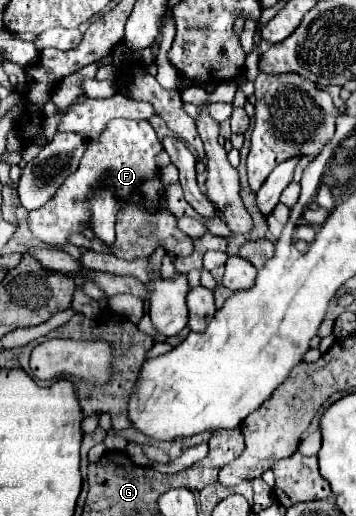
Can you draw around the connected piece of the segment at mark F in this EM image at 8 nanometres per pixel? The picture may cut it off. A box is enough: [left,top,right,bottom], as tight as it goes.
[29,120,165,250]

